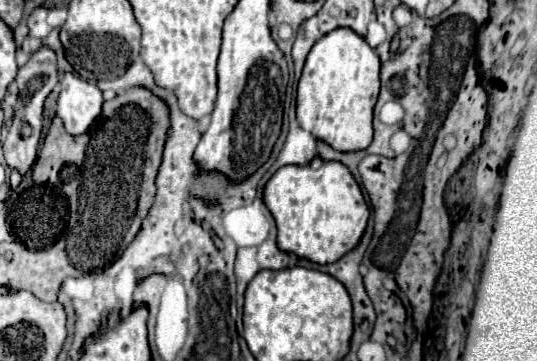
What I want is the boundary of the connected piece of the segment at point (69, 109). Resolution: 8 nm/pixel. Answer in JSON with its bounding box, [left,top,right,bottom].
[57,74,103,134]

